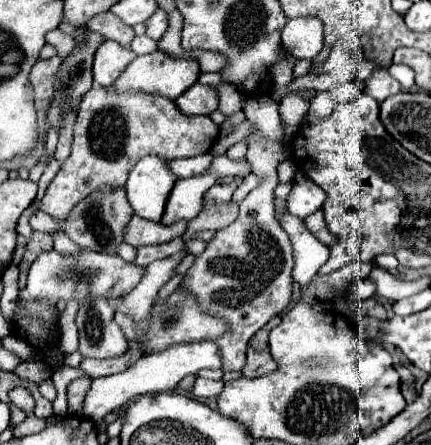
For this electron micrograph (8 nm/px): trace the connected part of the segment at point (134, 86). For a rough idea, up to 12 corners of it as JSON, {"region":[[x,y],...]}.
{"region":[[137,56],[119,92],[181,96],[201,76],[195,58]]}

